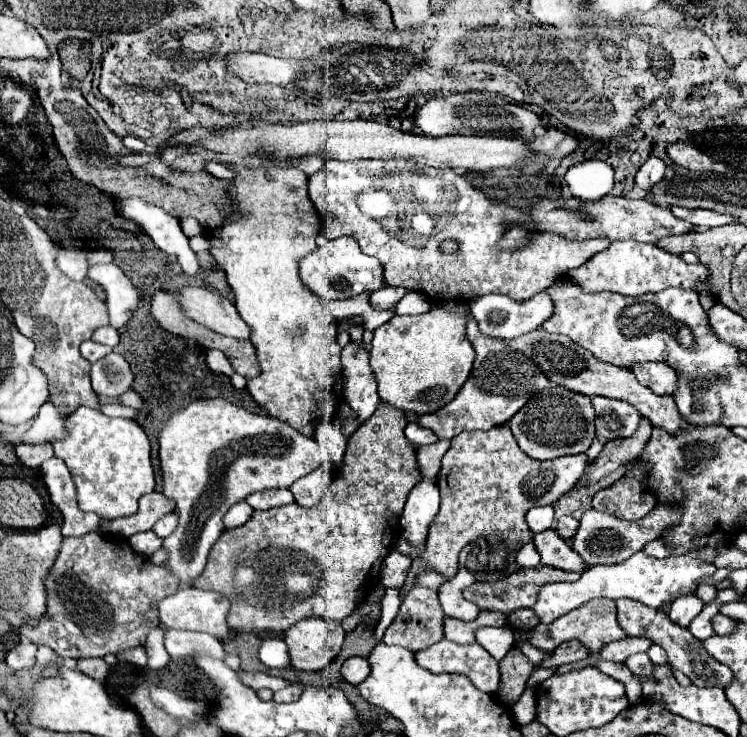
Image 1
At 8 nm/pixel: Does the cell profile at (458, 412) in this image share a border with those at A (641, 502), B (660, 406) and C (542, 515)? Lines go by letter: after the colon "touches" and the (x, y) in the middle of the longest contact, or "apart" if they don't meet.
A: apart
B: touches (528, 358)
C: apart

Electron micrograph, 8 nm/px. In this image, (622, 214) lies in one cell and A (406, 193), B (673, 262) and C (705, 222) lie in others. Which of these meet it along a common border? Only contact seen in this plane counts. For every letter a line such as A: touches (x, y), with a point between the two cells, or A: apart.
A: touches (562, 234)
B: touches (635, 240)
C: touches (682, 218)

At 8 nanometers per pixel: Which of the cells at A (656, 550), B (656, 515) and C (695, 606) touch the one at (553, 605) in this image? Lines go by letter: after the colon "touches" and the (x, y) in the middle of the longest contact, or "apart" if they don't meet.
A: touches (654, 556)
B: touches (616, 563)
C: touches (679, 597)

